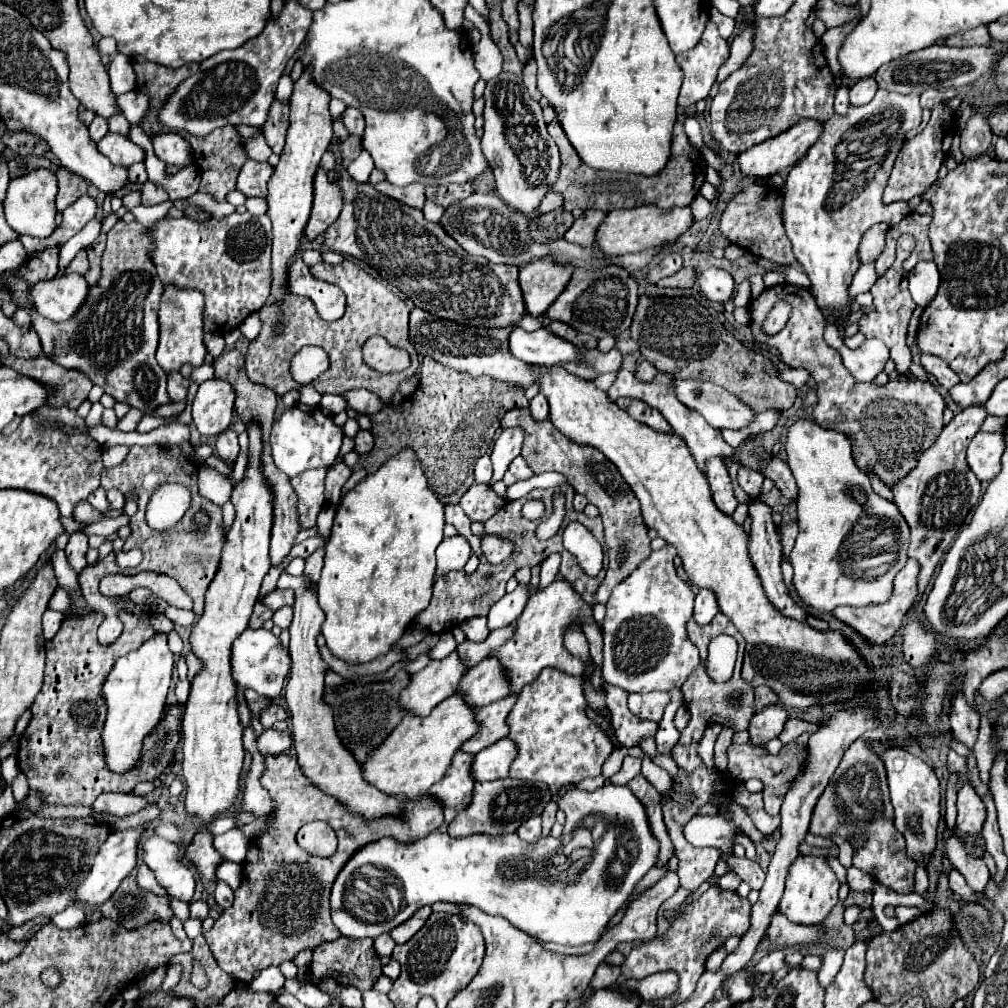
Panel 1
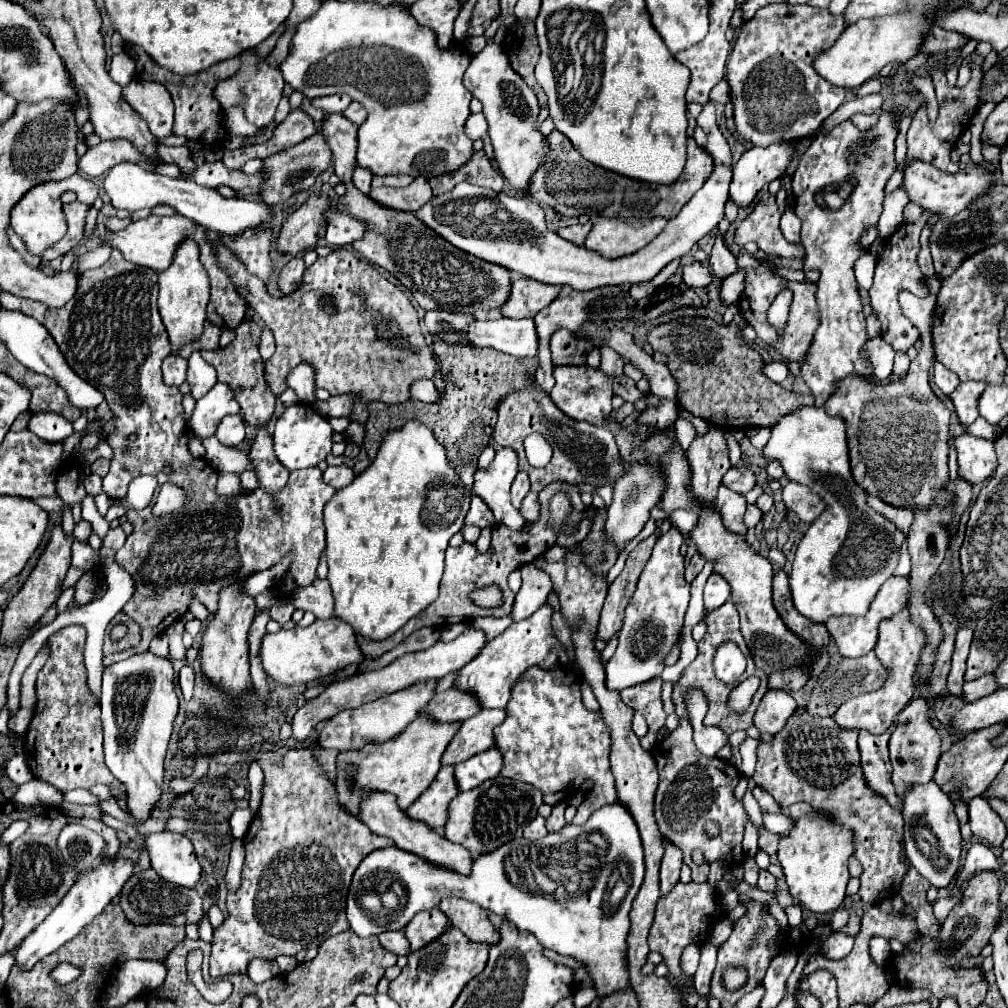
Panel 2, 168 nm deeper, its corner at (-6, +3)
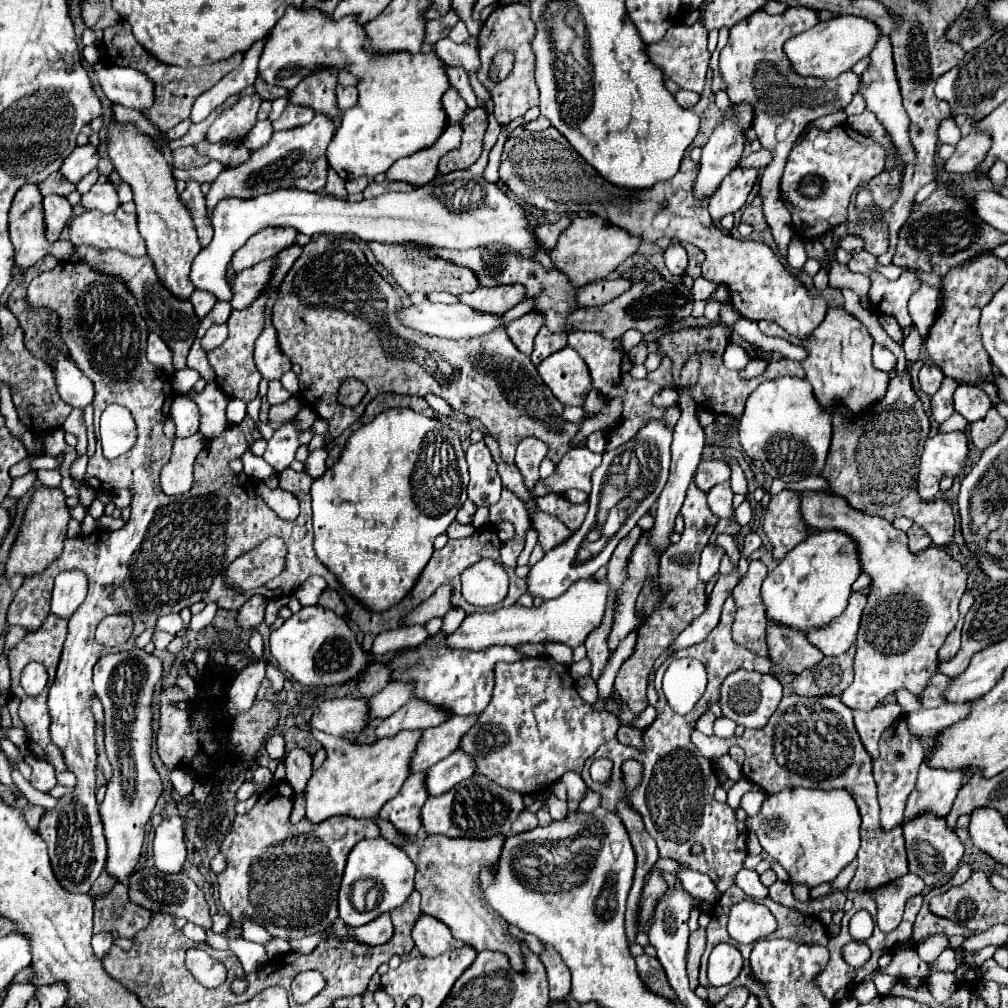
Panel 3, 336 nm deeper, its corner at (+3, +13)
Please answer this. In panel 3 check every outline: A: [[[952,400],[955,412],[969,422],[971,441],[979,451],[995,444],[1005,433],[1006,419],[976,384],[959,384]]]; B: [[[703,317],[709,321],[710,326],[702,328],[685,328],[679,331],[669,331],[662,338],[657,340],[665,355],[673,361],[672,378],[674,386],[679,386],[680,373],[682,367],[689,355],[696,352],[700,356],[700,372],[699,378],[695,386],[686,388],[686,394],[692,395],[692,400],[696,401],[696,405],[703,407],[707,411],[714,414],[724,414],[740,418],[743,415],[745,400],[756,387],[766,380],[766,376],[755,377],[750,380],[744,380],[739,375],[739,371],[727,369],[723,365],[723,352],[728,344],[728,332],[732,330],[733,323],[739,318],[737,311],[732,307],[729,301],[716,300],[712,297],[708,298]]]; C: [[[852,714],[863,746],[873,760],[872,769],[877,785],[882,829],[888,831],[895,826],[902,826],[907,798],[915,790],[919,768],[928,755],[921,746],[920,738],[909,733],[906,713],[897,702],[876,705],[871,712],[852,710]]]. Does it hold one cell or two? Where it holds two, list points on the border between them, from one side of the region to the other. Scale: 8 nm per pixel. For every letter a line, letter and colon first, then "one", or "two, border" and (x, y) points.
A: two, border (992, 404), (981, 418), (970, 424)
B: two, border (728, 304), (722, 307), (717, 322), (710, 324)
C: two, border (905, 716), (899, 716), (880, 735), (877, 744), (878, 755), (875, 760)

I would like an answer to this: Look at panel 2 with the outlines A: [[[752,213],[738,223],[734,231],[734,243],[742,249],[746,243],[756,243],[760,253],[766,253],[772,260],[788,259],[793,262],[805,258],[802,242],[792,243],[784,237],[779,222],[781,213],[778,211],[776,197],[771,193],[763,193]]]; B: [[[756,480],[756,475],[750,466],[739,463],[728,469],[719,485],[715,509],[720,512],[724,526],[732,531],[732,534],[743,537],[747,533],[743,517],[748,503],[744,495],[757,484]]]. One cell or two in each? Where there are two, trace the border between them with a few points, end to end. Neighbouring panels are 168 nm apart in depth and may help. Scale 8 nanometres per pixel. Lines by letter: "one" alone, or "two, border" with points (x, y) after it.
A: one
B: two, border (721, 484), (723, 483), (743, 495)

